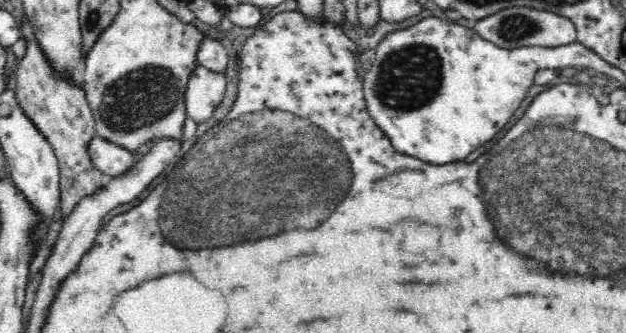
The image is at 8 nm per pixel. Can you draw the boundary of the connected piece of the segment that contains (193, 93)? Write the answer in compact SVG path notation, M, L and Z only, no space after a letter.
M197 65L191 73L185 91L185 109L197 124L212 116L226 91L226 72L210 71Z

